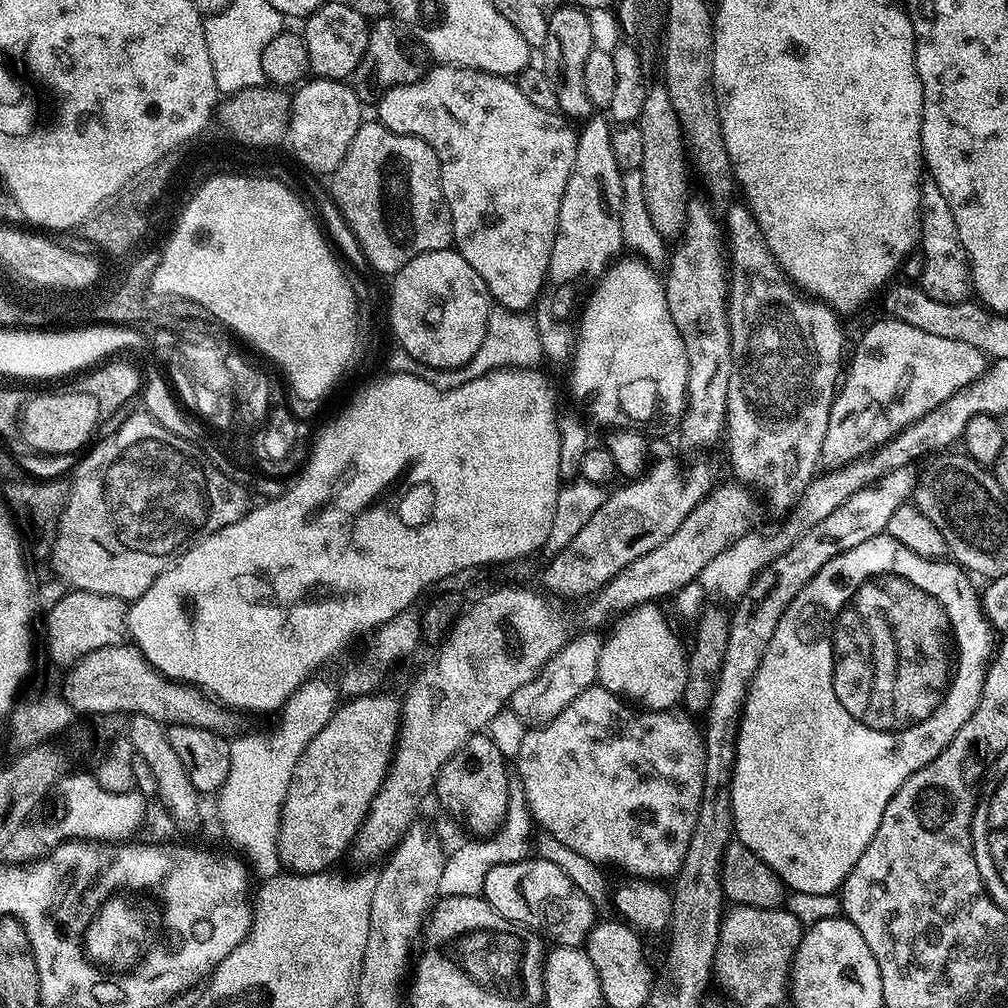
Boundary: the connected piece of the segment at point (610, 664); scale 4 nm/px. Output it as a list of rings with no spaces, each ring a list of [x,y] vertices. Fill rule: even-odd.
[[[655,603],[637,604],[621,615],[612,633],[603,637],[596,679],[599,687],[648,710],[672,710],[684,699],[688,681],[686,644],[676,637],[662,609]]]

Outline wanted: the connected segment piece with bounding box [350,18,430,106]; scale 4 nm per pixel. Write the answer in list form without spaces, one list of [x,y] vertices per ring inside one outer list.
[[[387,19],[369,27],[366,54],[362,54],[362,62],[358,62],[356,71],[350,77],[350,87],[364,106],[375,105],[380,97],[394,86],[418,82],[430,67],[430,57],[423,46],[405,35],[395,19]]]

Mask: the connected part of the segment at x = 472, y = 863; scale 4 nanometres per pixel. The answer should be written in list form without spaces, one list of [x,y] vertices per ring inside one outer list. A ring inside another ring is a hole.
[[[508,814],[495,834],[477,839],[475,841],[477,844],[462,845],[453,856],[451,853],[444,861],[440,896],[444,898],[480,896],[484,891],[487,875],[490,874],[490,870],[494,870],[494,866],[513,864],[519,860],[529,859],[528,847],[532,844],[532,832],[534,833],[534,821],[531,816]]]

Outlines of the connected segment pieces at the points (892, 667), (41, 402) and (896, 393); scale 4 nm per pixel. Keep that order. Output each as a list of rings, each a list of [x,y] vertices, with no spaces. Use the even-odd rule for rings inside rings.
[[[881,534],[866,542],[858,542],[858,546],[830,558],[830,562],[826,562],[822,566],[822,570],[818,570],[818,574],[814,574],[814,578],[810,578],[810,582],[806,582],[806,586],[802,586],[798,598],[794,598],[794,602],[790,602],[790,606],[786,606],[786,614],[782,614],[782,618],[778,618],[778,626],[774,626],[774,638],[770,638],[770,646],[766,646],[766,654],[762,654],[762,662],[758,662],[758,670],[752,679],[748,697],[744,700],[744,714],[740,718],[740,732],[736,735],[736,766],[732,777],[732,813],[736,823],[735,839],[739,843],[745,844],[750,850],[754,850],[754,854],[758,854],[758,858],[762,858],[762,862],[771,866],[792,892],[833,895],[843,885],[850,870],[854,870],[854,866],[858,862],[858,858],[862,858],[866,846],[870,846],[870,838],[874,838],[874,834],[882,822],[882,814],[886,810],[890,798],[894,798],[897,787],[906,783],[918,770],[922,770],[922,766],[926,766],[931,760],[938,758],[938,754],[952,741],[954,734],[958,730],[962,730],[962,726],[970,718],[970,714],[974,714],[984,689],[984,676],[987,675],[990,661],[994,656],[994,640],[992,644],[994,628],[989,623],[982,607],[981,593],[978,588],[976,592],[971,579],[973,580],[973,577],[960,564],[949,562],[944,558],[923,556],[907,548],[894,537]]]
[[[80,390],[80,392],[44,392],[33,400],[23,401],[19,423],[22,430],[24,426],[24,440],[30,447],[39,448],[42,452],[79,453],[93,439],[92,431],[101,420],[98,402],[87,390]]]
[[[883,319],[870,325],[864,337],[857,342],[852,365],[849,368],[847,365],[842,383],[832,400],[830,422],[826,426],[826,438],[822,438],[820,451],[820,462],[825,469],[843,470],[859,461],[856,460],[859,456],[884,448],[906,425],[922,419],[930,410],[946,402],[950,394],[977,380],[986,367],[984,353],[974,346],[966,346],[966,342],[954,342],[950,338],[938,338],[934,334],[914,330],[914,326],[906,326],[906,322],[901,320]]]

